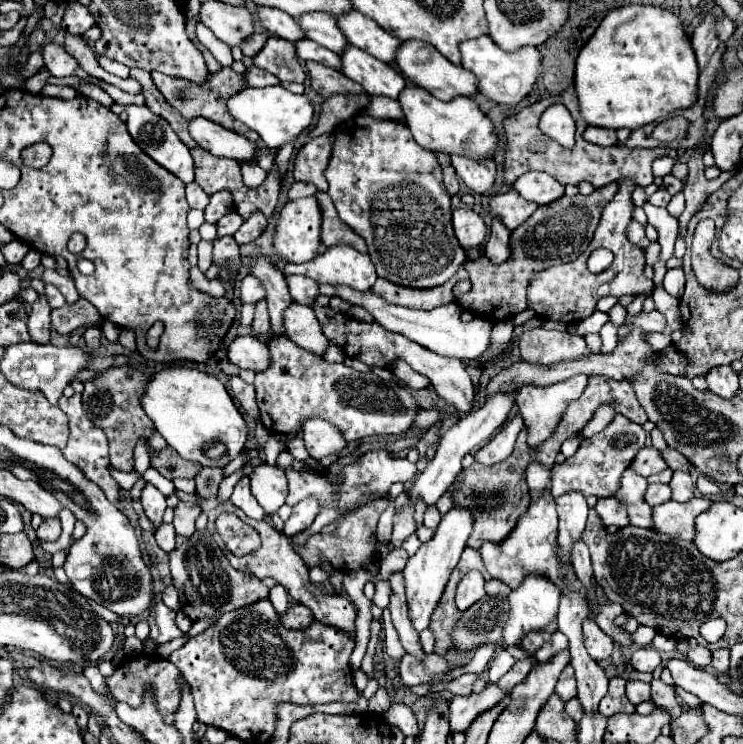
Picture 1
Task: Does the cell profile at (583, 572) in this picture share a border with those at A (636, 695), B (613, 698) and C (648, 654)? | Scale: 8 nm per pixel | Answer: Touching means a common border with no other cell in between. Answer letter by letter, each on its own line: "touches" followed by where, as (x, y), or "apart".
A: apart
B: apart
C: apart

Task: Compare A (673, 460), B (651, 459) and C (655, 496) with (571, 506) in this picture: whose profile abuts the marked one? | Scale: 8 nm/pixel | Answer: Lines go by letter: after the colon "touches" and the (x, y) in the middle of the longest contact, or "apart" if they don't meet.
A: apart
B: apart
C: apart

